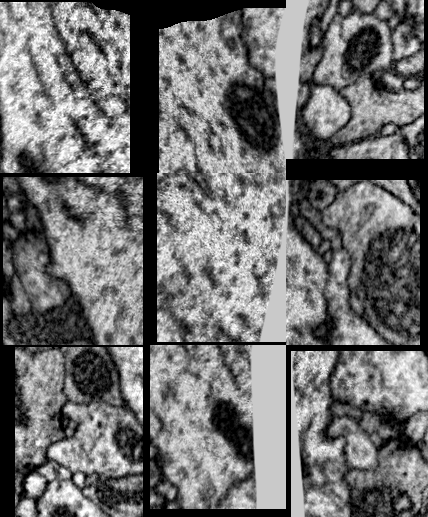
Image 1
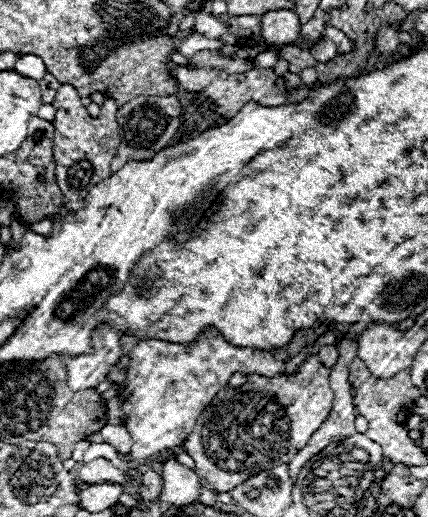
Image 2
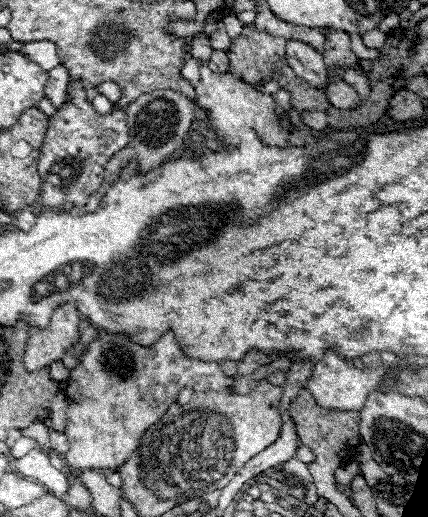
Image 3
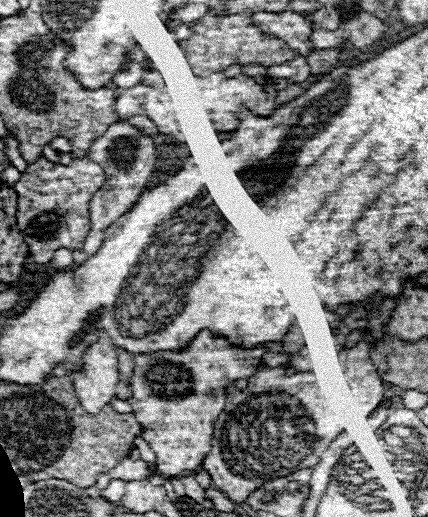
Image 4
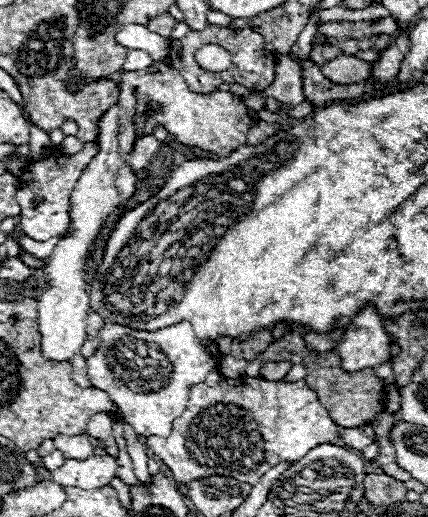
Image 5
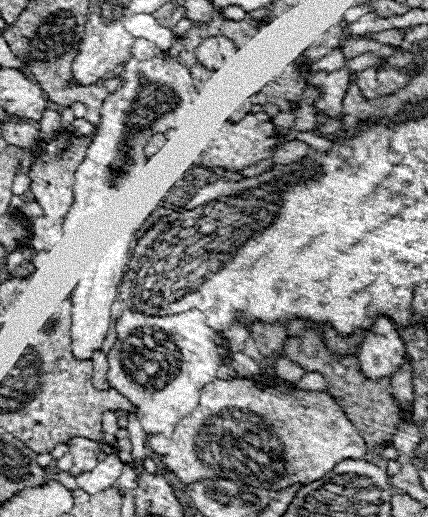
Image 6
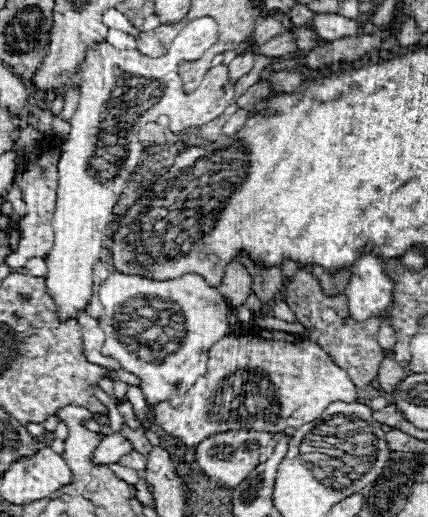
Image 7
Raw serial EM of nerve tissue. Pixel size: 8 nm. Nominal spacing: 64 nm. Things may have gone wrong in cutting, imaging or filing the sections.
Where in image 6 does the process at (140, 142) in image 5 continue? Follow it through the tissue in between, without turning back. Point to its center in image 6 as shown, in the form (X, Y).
(155, 144)

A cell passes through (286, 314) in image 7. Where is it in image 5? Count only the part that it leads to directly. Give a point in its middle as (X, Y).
(273, 372)

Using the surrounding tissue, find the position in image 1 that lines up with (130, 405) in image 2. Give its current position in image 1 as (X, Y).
(391, 410)

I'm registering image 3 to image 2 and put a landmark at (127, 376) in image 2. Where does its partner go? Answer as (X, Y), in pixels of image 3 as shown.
(78, 372)

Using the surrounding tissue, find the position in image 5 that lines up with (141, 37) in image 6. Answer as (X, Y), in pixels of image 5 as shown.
(130, 46)

